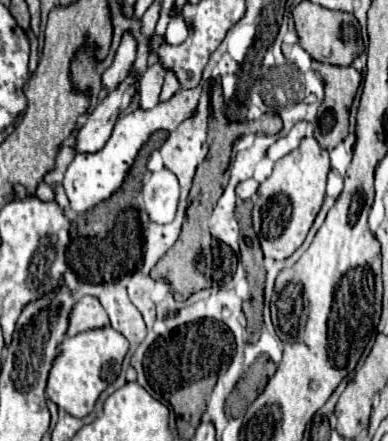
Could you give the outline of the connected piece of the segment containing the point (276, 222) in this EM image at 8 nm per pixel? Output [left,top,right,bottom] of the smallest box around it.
[252,138,330,260]

